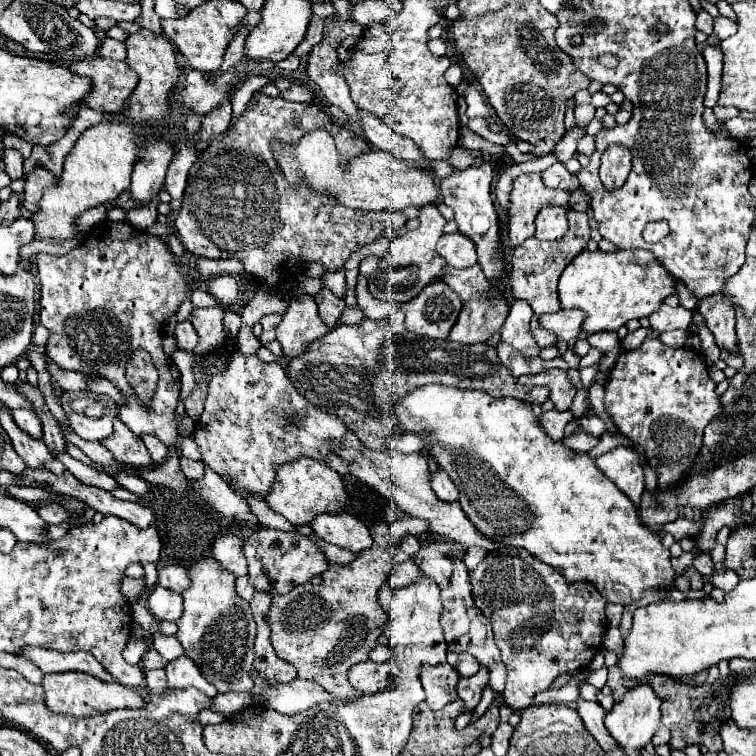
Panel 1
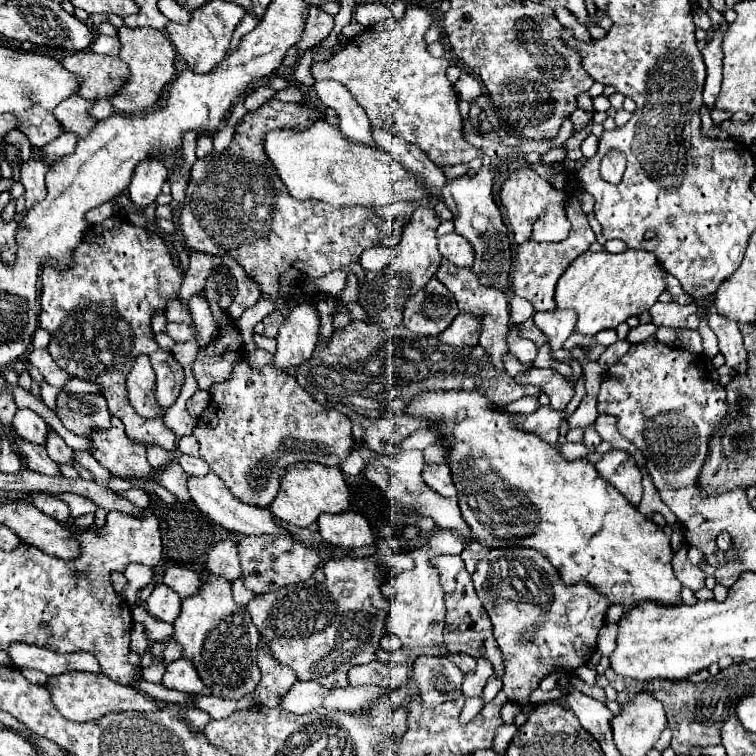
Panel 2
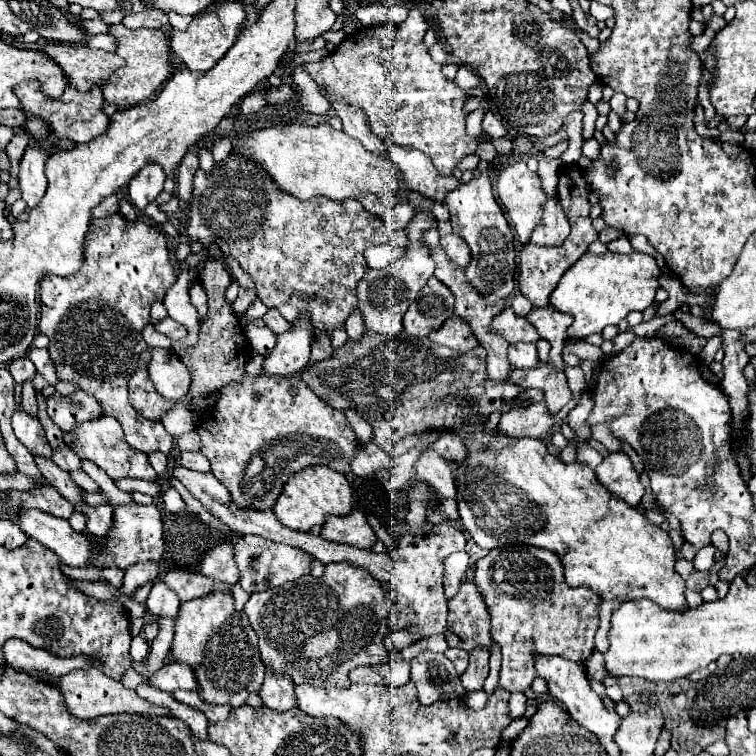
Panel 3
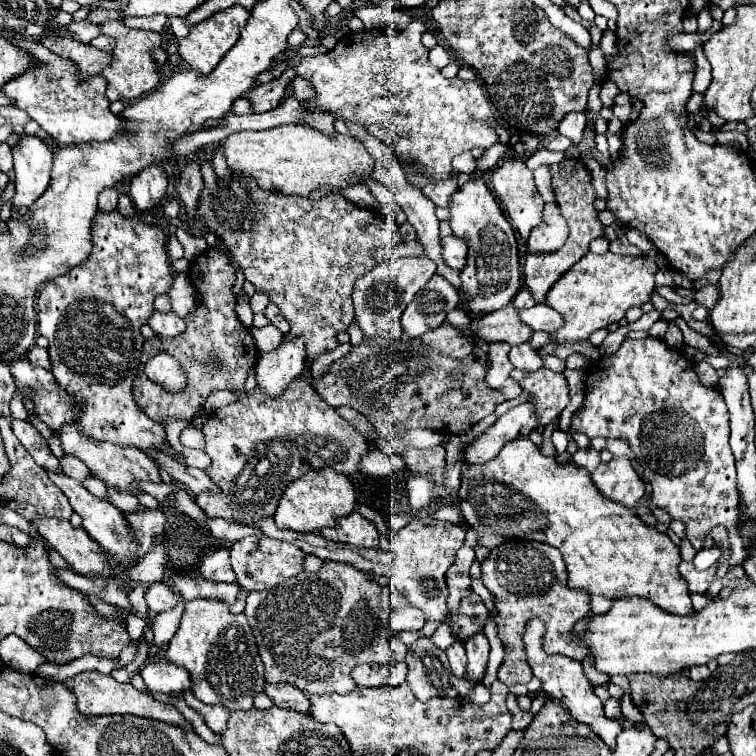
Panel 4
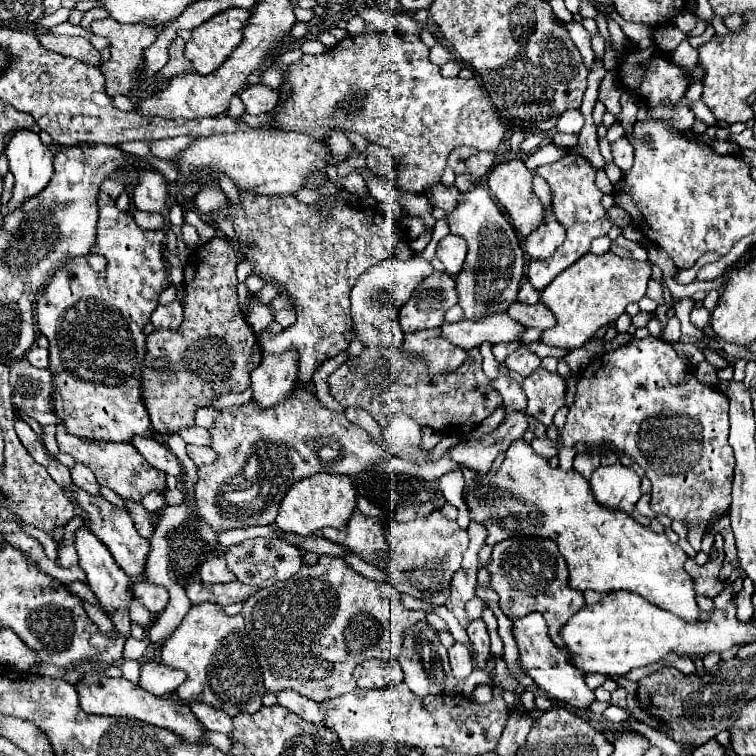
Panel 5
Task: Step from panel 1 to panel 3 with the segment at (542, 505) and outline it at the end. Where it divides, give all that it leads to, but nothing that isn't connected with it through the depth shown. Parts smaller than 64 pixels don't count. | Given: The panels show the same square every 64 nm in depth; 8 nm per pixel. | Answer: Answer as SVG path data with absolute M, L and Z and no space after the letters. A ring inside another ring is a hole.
M464 410L464 426L456 428L466 440L468 454L462 466L456 468L456 498L462 526L472 540L486 550L504 544L532 544L538 548L554 550L564 566L564 576L570 586L586 586L604 600L634 600L648 598L658 606L682 612L686 604L686 584L674 572L676 550L668 532L648 522L640 508L626 506L620 498L614 498L608 490L602 490L594 472L584 464L564 464L558 456L548 452L548 446L534 438L504 438L490 432L482 432L484 416L472 410Z

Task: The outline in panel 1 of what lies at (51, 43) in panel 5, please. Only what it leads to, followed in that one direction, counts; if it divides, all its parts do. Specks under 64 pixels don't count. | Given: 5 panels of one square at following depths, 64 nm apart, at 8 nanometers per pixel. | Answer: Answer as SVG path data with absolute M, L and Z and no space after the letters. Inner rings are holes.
M90 56L74 60L68 68L78 76L92 80L90 92L86 94L86 106L102 110L106 114L118 114L126 108L126 98L134 90L138 76L126 66L126 62L110 60L104 56Z

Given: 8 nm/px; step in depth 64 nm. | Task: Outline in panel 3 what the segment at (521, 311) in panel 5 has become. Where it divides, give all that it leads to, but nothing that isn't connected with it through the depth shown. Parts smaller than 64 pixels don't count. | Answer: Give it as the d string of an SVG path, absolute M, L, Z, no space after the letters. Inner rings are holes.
M544 306L544 308L532 308L532 312L526 314L526 320L538 330L538 334L542 338L546 338L550 342L548 364L552 368L564 370L566 364L562 360L562 346L566 342L566 328L570 326L572 318L568 314L562 314L562 312L554 310L552 306Z

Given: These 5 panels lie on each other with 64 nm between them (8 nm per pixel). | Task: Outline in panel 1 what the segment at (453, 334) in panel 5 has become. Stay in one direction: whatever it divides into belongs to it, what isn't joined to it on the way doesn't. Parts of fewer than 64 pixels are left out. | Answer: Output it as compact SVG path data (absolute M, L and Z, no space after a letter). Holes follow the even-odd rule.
M536 316L530 320L530 332L536 338L536 342L538 342L540 348L546 348L546 346L554 346L556 344L554 334L550 334L548 330L542 330L542 326L538 326L538 318Z

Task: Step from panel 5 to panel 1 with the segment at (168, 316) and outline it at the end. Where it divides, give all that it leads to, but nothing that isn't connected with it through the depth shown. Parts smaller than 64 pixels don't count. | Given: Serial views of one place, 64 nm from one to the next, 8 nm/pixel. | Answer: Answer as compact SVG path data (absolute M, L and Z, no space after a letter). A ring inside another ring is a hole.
M188 320L176 324L176 328L174 328L174 338L176 338L176 342L178 342L180 348L190 348L190 350L194 350L194 346L196 346L196 342L198 342L196 330L194 330L192 322L188 322Z

